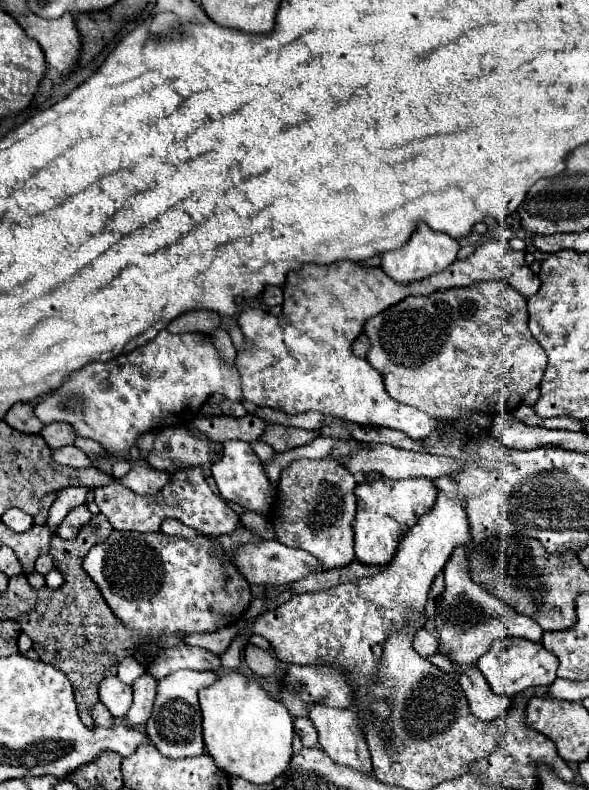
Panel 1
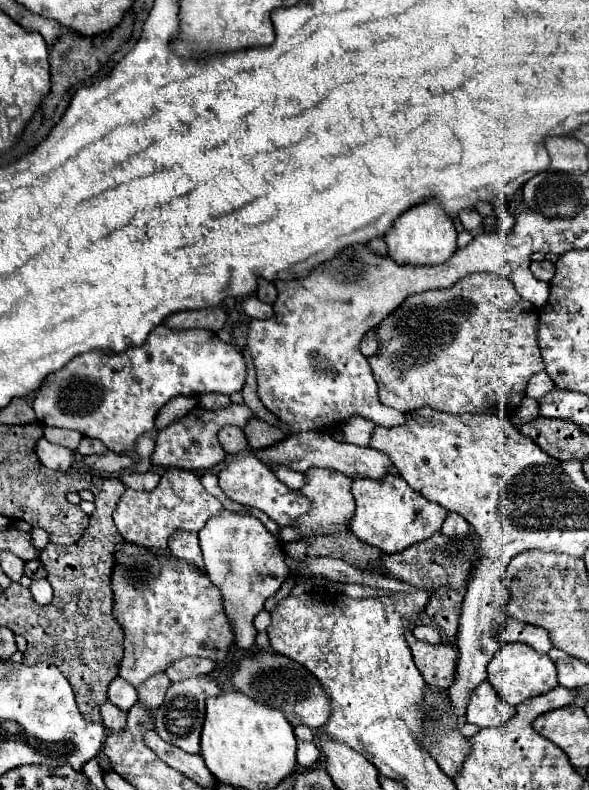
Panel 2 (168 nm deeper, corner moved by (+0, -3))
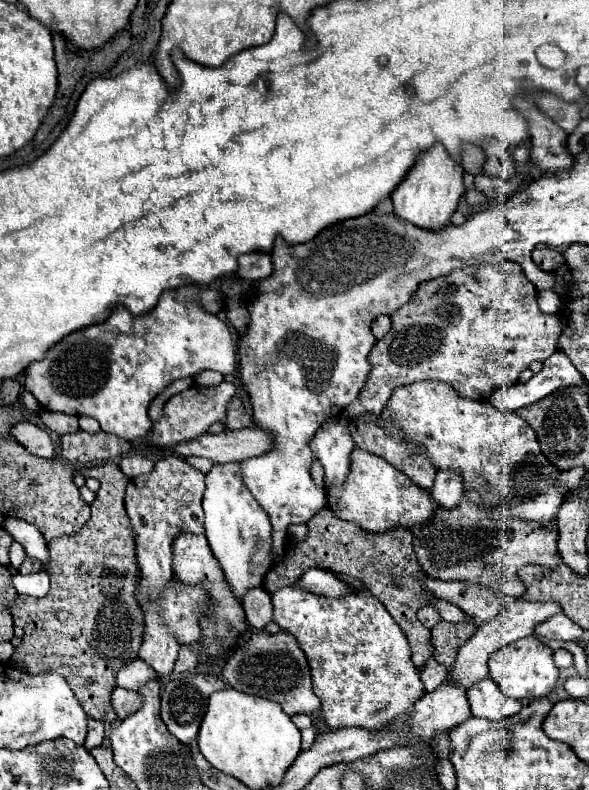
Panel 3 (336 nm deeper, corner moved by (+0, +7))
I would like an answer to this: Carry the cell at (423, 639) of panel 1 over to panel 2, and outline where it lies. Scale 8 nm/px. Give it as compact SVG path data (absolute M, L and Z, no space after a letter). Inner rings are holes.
M420 624L414 628L414 636L418 640L424 640L428 644L440 644L442 642L442 636L440 632L434 628L434 626L426 626L426 624Z

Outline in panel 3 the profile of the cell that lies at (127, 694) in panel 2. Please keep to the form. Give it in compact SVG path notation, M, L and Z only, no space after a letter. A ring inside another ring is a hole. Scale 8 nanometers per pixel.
M136 658L134 662L120 668L120 672L116 674L116 686L126 688L126 690L138 690L150 678L156 678L156 672L152 672L152 668L144 660Z

